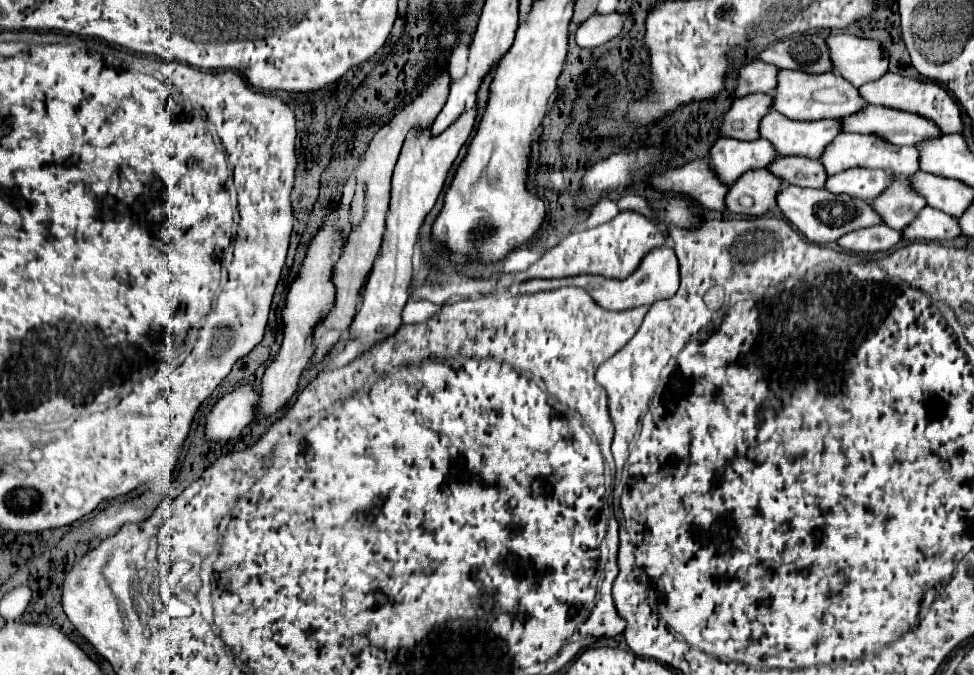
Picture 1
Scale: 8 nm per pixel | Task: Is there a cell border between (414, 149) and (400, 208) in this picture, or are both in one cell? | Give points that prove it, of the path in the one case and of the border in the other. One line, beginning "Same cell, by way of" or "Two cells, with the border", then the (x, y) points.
Same cell, by way of (404, 191)

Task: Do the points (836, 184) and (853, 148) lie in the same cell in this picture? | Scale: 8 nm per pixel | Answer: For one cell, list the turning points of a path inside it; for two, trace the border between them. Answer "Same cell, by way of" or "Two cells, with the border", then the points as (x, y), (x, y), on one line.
Two cells, with the border (828, 176), (834, 176), (839, 172), (844, 172), (845, 170), (850, 170), (851, 168), (858, 167), (881, 169), (888, 171)

